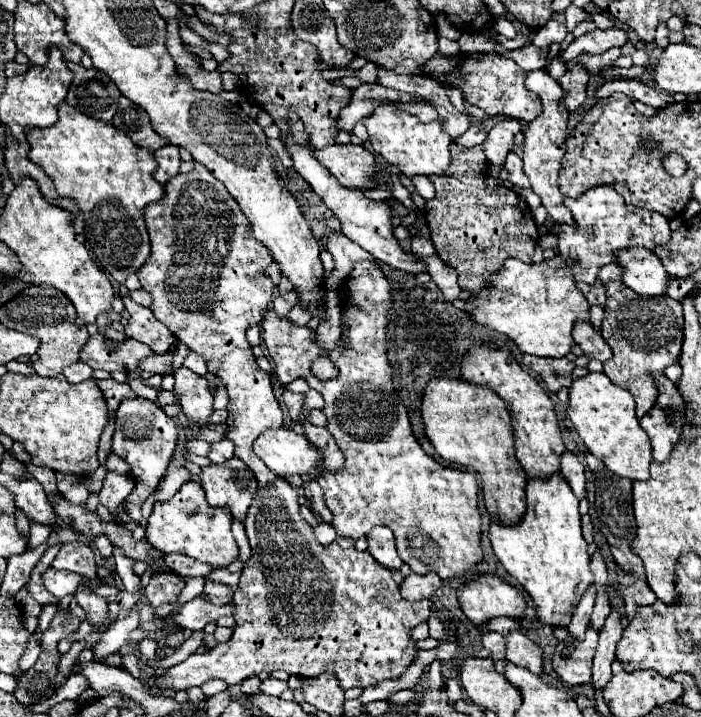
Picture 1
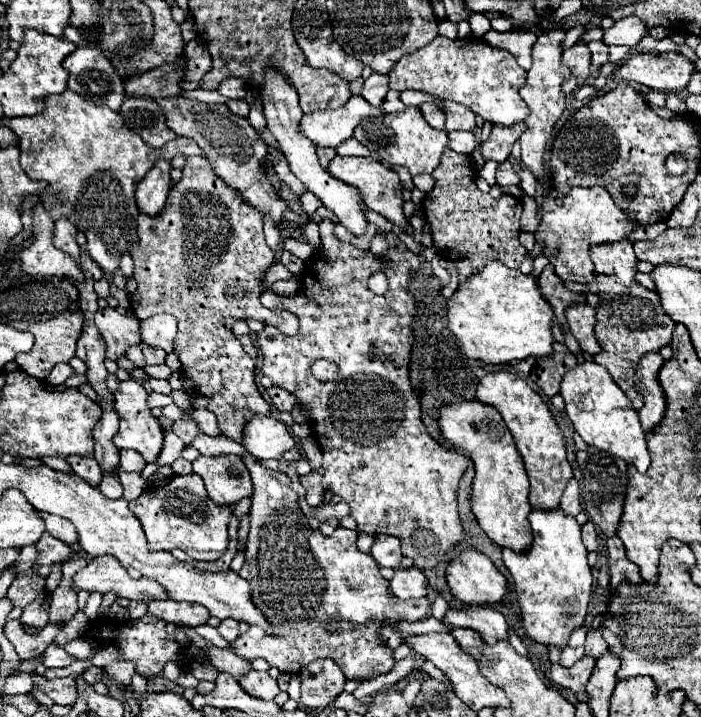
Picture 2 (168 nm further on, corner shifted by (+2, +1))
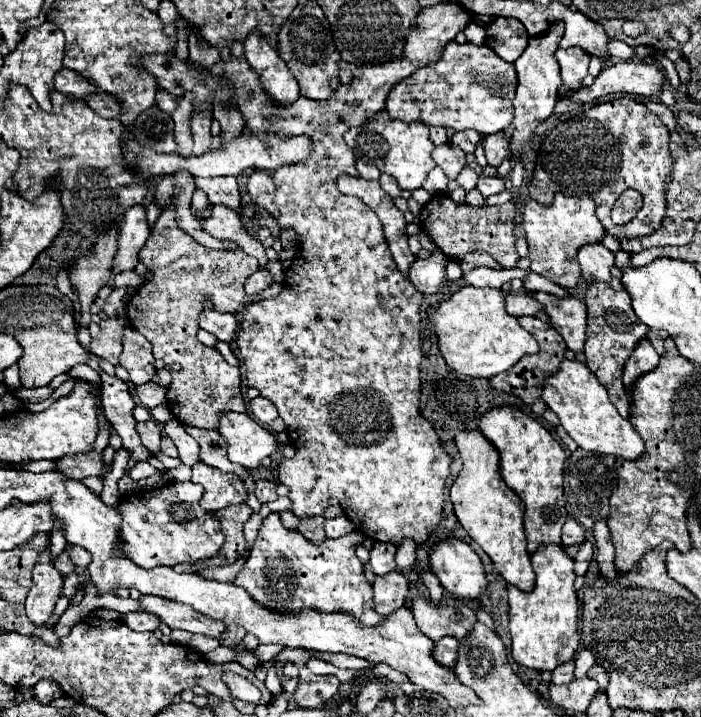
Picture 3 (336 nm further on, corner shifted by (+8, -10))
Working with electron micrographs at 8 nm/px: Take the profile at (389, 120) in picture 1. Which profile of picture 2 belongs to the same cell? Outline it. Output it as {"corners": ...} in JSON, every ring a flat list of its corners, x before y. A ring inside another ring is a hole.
{"corners":[[386,97,386,103,382,105,384,115,364,117,358,123,358,127,354,129,354,139,358,139,370,151,378,153,386,165,408,167,412,177,422,175,422,173,432,173,440,165,442,151,448,143,446,131,438,131,438,129,430,127,426,123,420,107,408,107,398,97,396,97,396,107,392,107,392,103,388,103,390,99,394,99,394,97]]}

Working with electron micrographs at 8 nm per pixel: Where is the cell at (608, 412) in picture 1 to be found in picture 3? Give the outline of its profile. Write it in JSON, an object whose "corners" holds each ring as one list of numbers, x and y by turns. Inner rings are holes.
{"corners":[[564,360,560,366,560,372,548,378,542,398,546,400,548,408,558,414,564,430,582,450,612,454,616,458,624,458,630,462,642,458,644,454,642,438,638,436,630,420,622,418,614,408,614,404,610,404,606,388,582,362]]}

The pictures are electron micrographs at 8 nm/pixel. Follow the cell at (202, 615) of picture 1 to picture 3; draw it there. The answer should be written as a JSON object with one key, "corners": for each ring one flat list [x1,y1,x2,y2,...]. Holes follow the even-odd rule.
{"corners":[[128,612,124,616,124,624,130,626,132,630,138,630,138,632,144,632,144,630,154,632,160,628,162,622,158,620,158,616,150,614,150,612]]}

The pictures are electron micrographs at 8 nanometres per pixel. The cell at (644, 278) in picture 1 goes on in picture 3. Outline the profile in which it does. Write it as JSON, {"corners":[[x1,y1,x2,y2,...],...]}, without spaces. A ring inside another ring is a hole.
{"corners":[[588,244,578,250,578,264,582,268,586,282,592,282,592,280,610,282,612,280,610,268,614,266,614,252,610,252,602,244]]}

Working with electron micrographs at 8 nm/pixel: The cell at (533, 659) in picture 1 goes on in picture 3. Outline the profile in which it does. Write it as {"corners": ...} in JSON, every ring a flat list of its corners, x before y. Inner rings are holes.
{"corners":[[414,596,412,614,416,618,418,628,434,642,444,636,454,636,462,642,466,640,466,636,470,636,474,624,478,622,476,612,464,602,452,606,432,606,420,596]]}

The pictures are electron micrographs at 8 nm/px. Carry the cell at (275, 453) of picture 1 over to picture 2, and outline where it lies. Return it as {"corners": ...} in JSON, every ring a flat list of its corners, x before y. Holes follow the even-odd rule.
{"corners":[[250,415,244,423,242,445,256,459,280,459,296,441,286,425,272,415]]}

